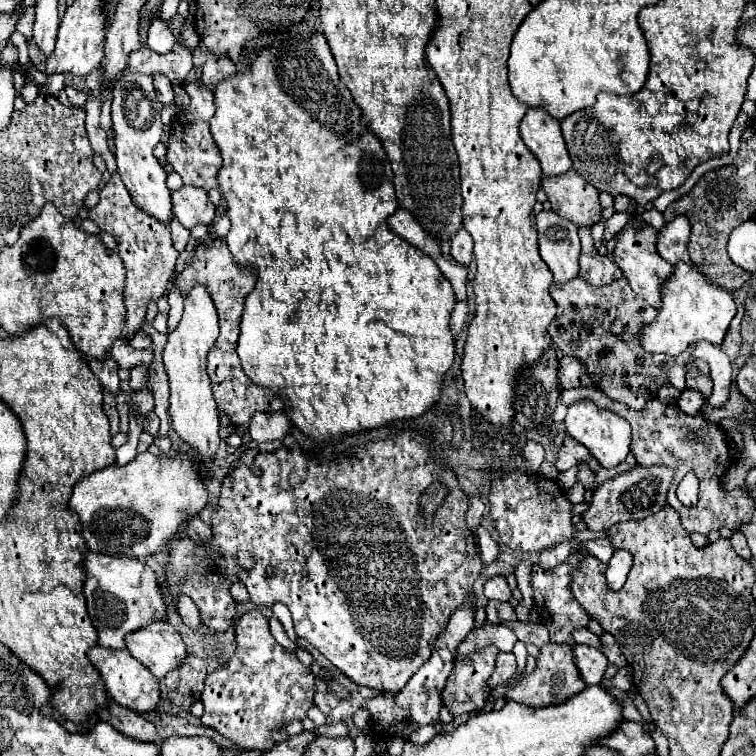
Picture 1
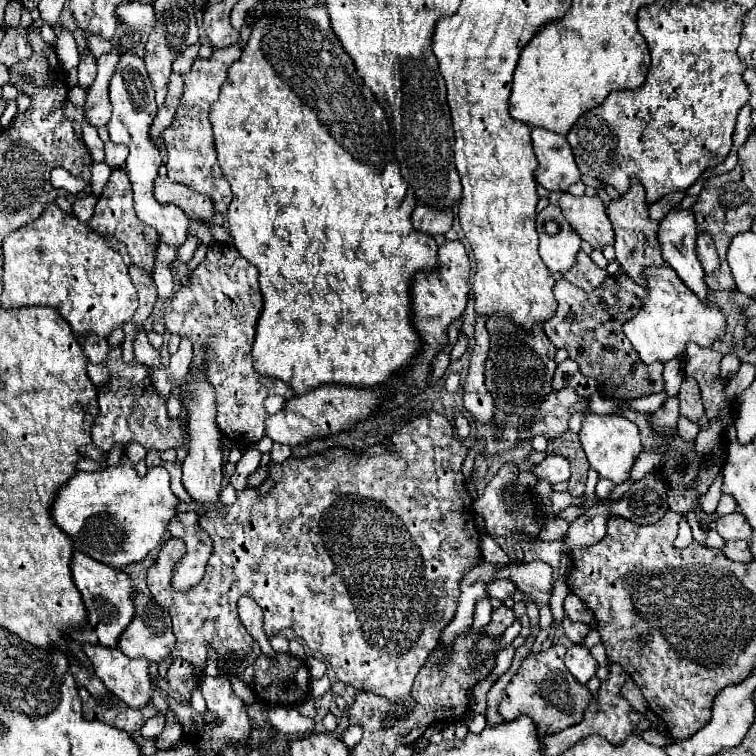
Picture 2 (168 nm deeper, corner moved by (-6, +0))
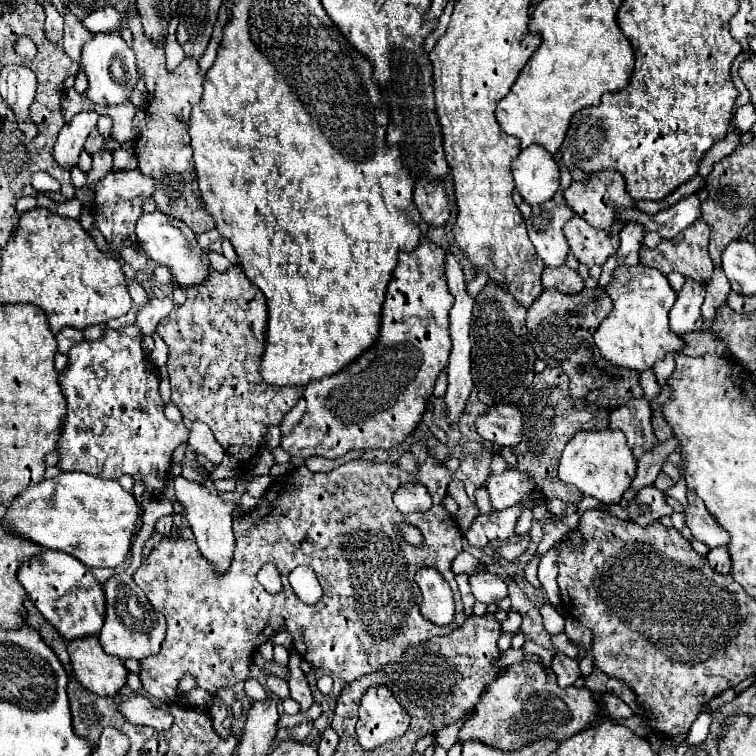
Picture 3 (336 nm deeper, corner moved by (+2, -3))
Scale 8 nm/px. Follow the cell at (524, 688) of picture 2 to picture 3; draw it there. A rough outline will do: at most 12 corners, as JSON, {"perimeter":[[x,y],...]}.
{"perimeter":[[551,668],[503,672],[457,742],[511,752],[599,720],[587,688]]}

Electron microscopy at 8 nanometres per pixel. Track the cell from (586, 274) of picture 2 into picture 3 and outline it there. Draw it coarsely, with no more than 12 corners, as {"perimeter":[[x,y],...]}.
{"perimeter":[[545,266],[541,284],[563,294],[579,294],[581,276],[567,266]]}

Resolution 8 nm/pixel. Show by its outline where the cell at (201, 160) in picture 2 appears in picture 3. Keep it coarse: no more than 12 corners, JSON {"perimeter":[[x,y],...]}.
{"perimeter":[[127,6],[147,126],[137,170],[157,182],[157,210],[195,234],[215,222],[199,198],[191,108],[197,60],[167,70],[161,46]]}

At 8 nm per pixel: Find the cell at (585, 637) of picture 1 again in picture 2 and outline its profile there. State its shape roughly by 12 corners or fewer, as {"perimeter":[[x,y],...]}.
{"perimeter":[[563,619],[563,629],[573,643],[583,643],[591,631],[585,623]]}

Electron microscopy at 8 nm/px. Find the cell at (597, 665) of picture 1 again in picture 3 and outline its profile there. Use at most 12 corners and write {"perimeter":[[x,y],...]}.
{"perimeter":[[557,654],[551,670],[561,688],[581,676],[579,662]]}

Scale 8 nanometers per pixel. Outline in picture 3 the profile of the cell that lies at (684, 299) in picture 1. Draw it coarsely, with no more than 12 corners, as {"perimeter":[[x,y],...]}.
{"perimeter":[[617,266],[613,310],[593,342],[643,372],[683,340],[669,334],[677,294],[659,270]]}

